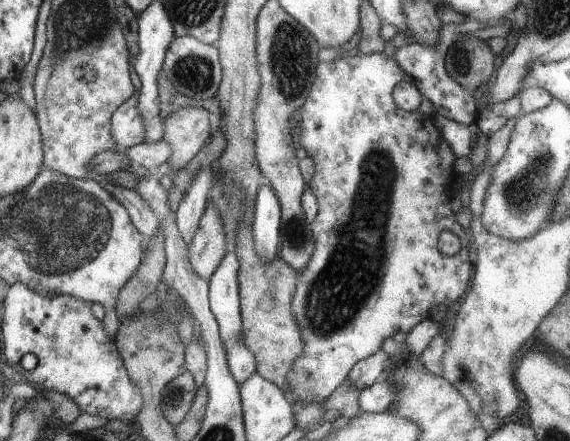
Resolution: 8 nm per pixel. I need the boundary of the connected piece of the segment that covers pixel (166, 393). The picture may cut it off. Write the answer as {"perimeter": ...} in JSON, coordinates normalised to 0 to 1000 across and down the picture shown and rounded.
{"perimeter":[[[325,841],[302,859],[282,884],[282,927],[289,950],[300,964],[314,964],[328,932],[335,927],[347,873],[339,864],[339,850]]]}

